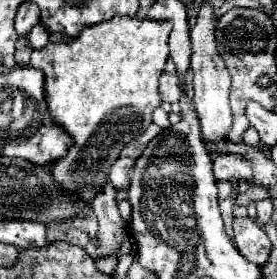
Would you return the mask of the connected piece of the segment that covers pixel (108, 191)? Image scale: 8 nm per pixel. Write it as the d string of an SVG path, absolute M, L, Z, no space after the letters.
M105 180L103 190L93 200L93 212L99 218L99 236L97 236L97 250L99 256L111 254L123 246L127 240L127 228L125 222L119 216L117 210L117 188L111 184L111 180Z

